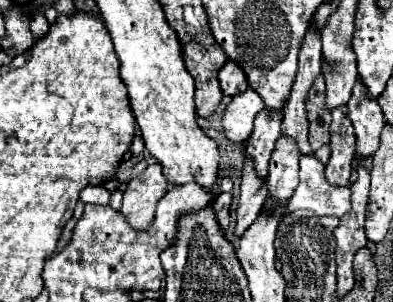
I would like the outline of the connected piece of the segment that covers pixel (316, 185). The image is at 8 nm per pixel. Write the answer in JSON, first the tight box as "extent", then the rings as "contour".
{"extent":[288,155,350,215],"contour":[[[302,155],[300,159],[300,185],[296,187],[288,211],[310,209],[318,215],[334,215],[334,209],[350,209],[350,191],[348,187],[338,187],[338,195],[328,199],[332,185],[324,177],[324,165],[314,155]]]}

